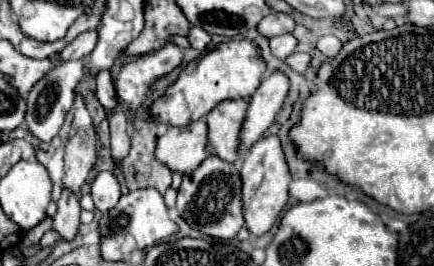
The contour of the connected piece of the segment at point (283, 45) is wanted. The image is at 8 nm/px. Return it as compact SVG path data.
M278 35L270 39L270 49L278 59L286 59L296 51L296 39L294 35Z

